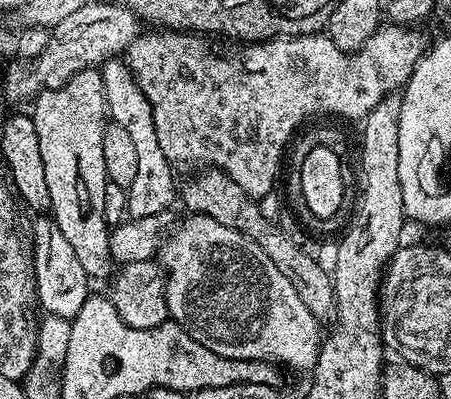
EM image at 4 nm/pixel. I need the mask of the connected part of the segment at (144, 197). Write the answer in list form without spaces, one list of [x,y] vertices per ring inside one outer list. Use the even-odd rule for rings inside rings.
[[[114,56],[107,59],[101,69],[110,121],[121,124],[129,131],[137,152],[137,172],[133,175],[133,184],[126,187],[126,213],[133,218],[162,214],[174,198],[176,201],[177,182],[175,186],[174,172],[176,171],[165,156],[165,152],[161,152],[161,143],[157,141],[157,128],[153,124],[153,108],[122,57]]]

